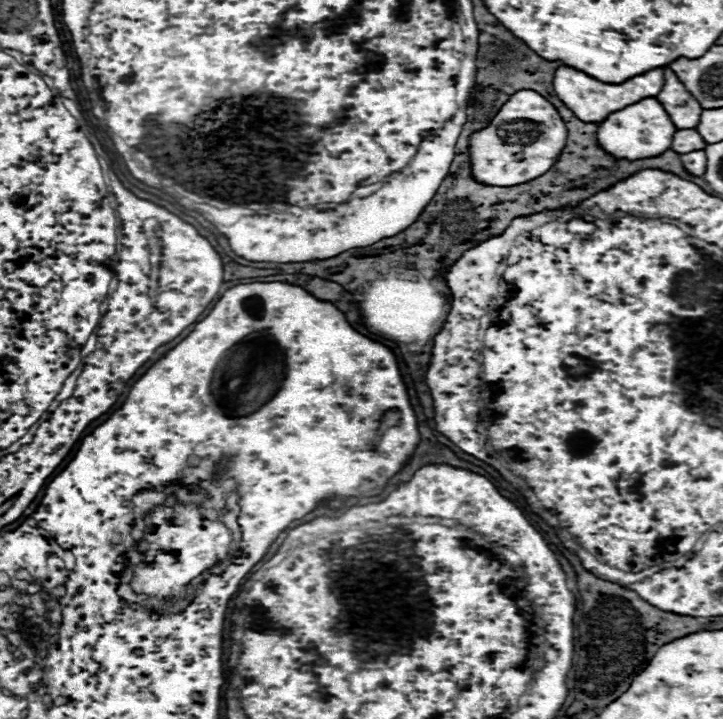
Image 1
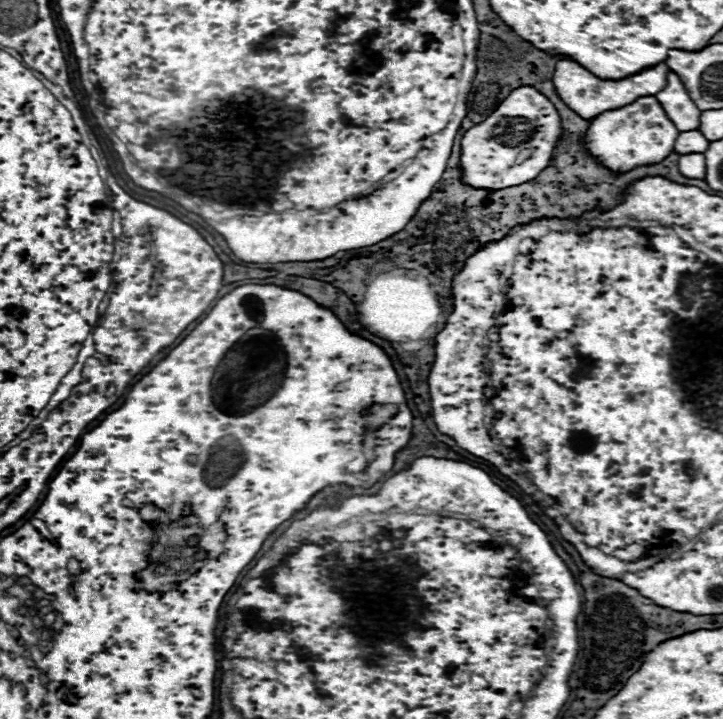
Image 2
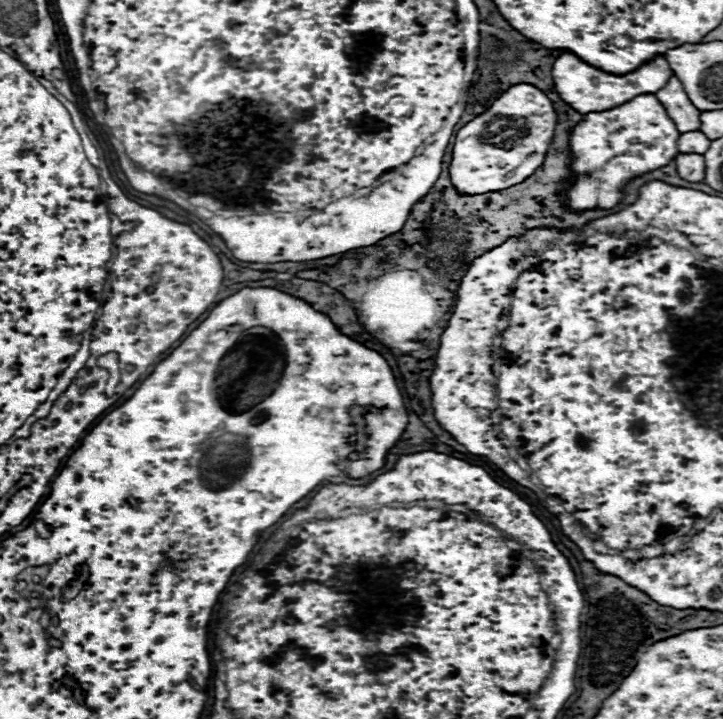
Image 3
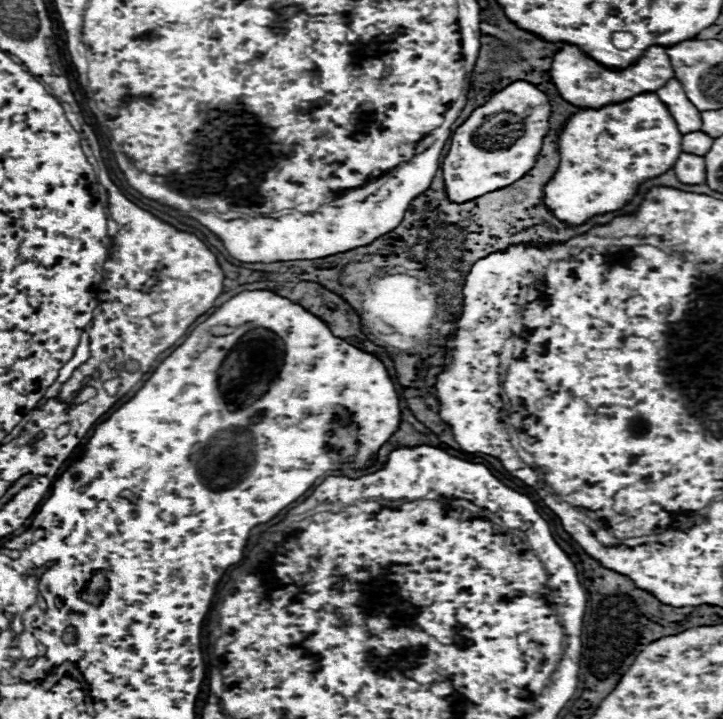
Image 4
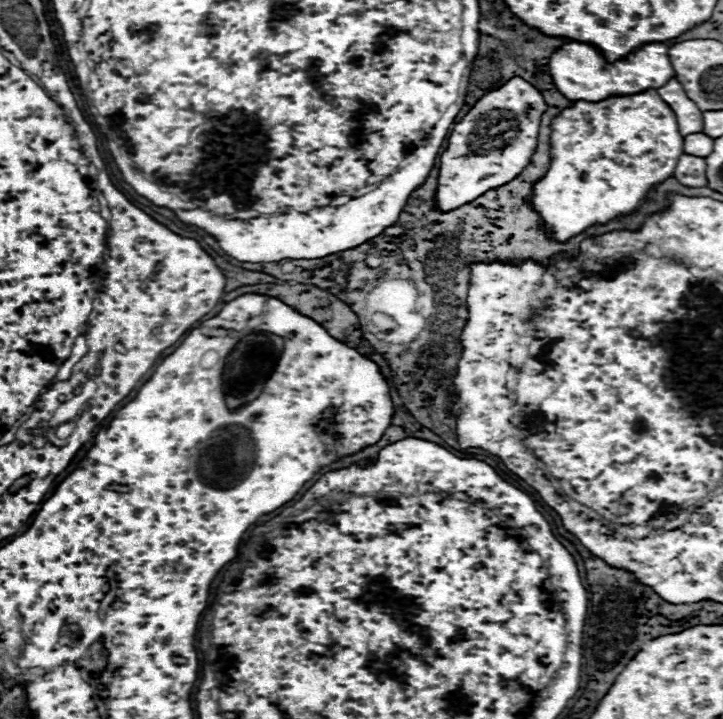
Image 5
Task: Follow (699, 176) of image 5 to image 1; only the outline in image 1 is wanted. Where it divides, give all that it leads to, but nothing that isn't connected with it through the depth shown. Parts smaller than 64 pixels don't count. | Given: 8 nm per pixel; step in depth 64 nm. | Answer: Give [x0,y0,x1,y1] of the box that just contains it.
[680,150,706,176]

